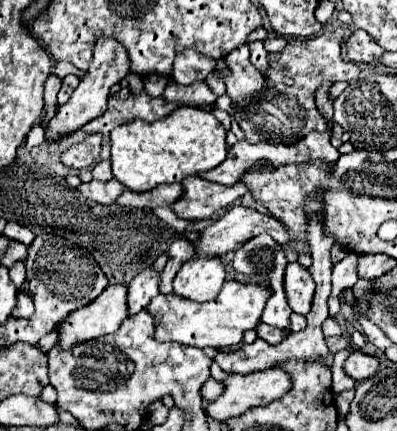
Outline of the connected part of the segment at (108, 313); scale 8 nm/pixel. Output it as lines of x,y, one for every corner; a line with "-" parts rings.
126,284
108,286
94,302
90,302
90,306
74,310
74,314
64,320
60,344
62,348
72,348
78,342
114,334
126,316

